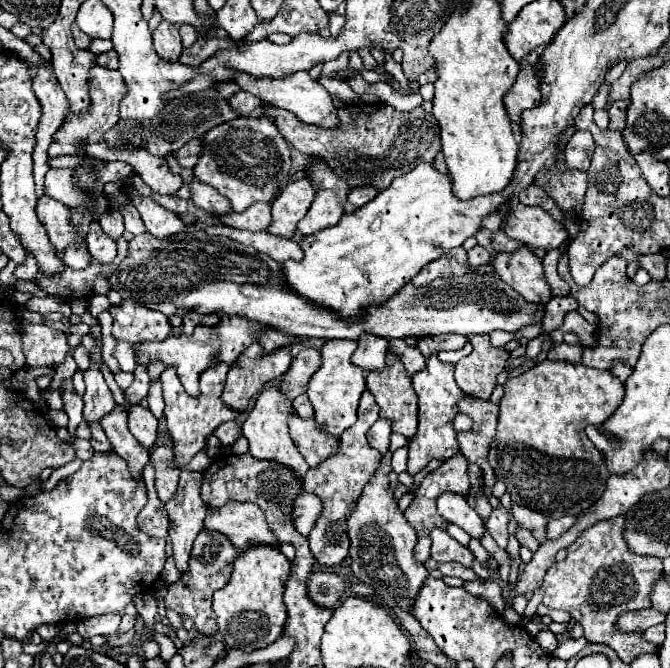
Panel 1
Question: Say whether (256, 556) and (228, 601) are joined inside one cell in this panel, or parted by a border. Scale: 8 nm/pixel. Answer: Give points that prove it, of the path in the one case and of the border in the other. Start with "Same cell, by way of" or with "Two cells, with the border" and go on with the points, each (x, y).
Same cell, by way of (252, 570)

